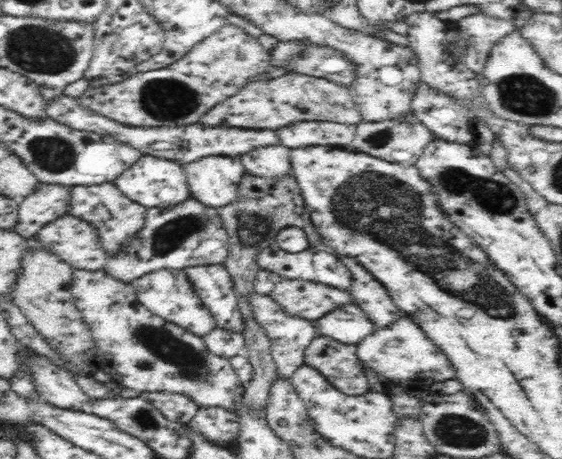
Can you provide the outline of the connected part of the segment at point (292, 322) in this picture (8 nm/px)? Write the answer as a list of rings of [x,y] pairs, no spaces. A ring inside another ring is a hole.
[[[256,292],[248,297],[252,304],[252,314],[256,322],[266,331],[267,337],[271,339],[270,353],[274,358],[279,377],[289,379],[289,377],[304,362],[304,351],[310,342],[318,336],[315,320],[308,320],[296,315],[290,315],[278,302],[268,295],[258,295]]]

